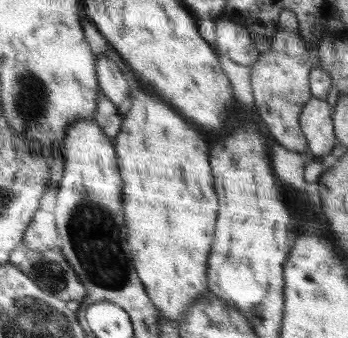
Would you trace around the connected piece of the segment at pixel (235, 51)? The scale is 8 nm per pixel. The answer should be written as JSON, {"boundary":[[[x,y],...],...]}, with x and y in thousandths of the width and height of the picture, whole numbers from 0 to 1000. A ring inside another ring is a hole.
{"boundary":[[[635,47],[618,59],[624,80],[624,142],[649,160],[670,183],[718,195],[747,163],[747,154],[733,145],[733,112],[721,112],[718,101],[687,68],[670,65]]]}

